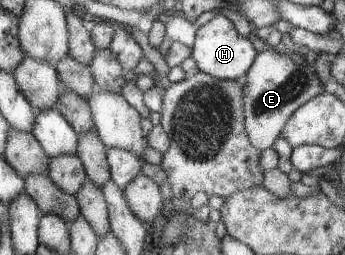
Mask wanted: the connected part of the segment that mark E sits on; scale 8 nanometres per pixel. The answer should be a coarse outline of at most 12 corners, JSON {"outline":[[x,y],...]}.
{"outline":[[274,48],[241,82],[244,127],[273,147],[300,106],[325,92],[312,63]]}

